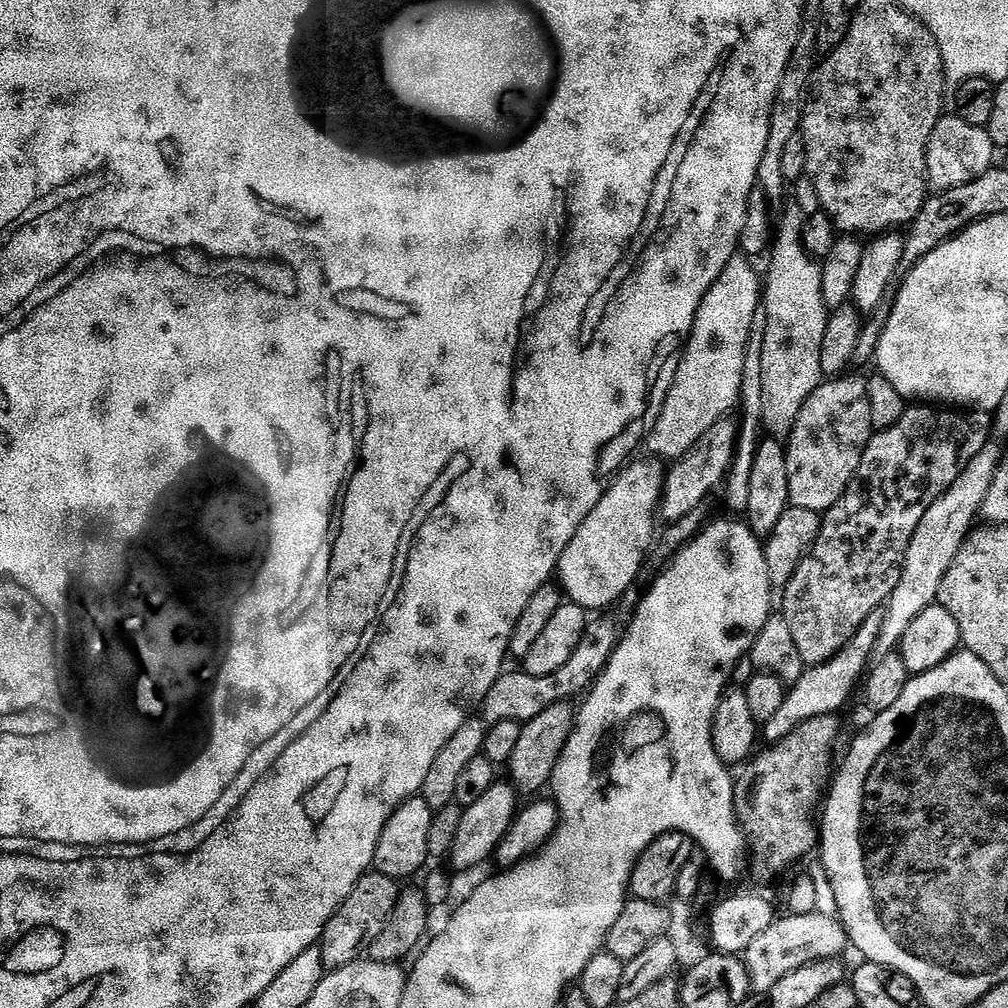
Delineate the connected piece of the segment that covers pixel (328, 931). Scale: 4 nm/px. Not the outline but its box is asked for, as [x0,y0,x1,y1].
[318,874,402,970]

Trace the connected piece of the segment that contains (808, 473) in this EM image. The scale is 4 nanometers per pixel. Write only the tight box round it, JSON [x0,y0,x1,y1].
[787,374,874,514]

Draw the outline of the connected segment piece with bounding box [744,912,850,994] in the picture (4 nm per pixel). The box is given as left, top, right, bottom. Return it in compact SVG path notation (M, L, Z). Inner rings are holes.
M823 912L798 916L790 914L787 917L773 924L772 928L762 934L744 953L748 976L755 993L769 994L782 978L790 973L816 962L837 959L846 948L849 949L847 928L835 917L832 919Z

